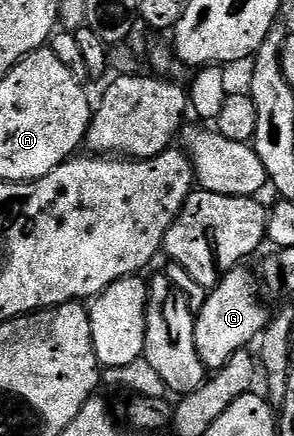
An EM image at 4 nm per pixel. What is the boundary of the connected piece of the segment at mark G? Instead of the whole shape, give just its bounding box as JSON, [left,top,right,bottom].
[194,267,268,370]

